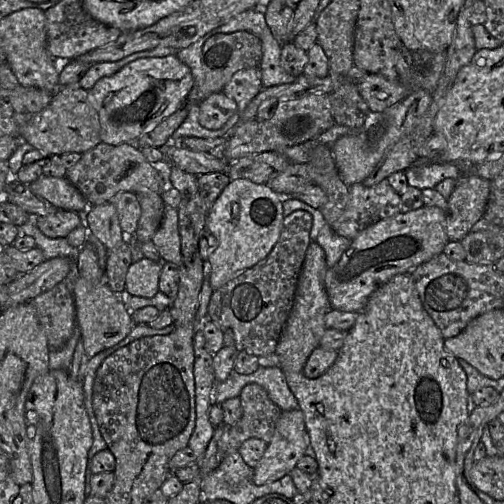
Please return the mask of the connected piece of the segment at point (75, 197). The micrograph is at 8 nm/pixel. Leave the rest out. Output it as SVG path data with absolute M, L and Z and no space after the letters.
M43 175L30 183L29 189L35 196L48 201L57 209L77 212L84 221L89 203L66 177L57 178Z

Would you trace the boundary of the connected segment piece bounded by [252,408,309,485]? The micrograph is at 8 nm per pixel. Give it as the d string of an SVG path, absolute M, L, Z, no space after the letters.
M302 410L282 411L272 440L254 468L253 483L264 485L289 474L308 453L308 445L309 435Z

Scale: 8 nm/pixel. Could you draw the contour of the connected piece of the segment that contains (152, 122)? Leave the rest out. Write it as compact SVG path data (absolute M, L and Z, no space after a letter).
M176 55L140 58L130 62L112 76L99 79L89 90L89 99L98 114L101 141L112 145L136 144L136 140L142 134L154 129L185 103L193 84L190 68Z

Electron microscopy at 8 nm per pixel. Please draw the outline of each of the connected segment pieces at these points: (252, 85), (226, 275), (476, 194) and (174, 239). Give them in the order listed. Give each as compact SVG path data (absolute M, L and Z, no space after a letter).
M260 67L237 71L225 85L223 92L237 104L237 110L244 112L247 105L263 89Z
M244 178L232 180L224 188L206 218L206 227L215 238L208 258L213 290L254 266L271 252L282 230L283 199L266 184Z
M461 175L448 198L446 234L450 241L461 241L484 216L491 181L476 175Z
M166 207L163 221L152 241L160 253L162 262L180 265L182 253L177 209Z

